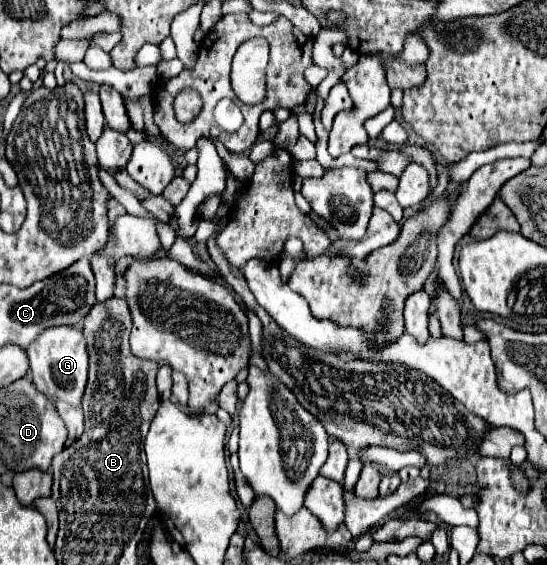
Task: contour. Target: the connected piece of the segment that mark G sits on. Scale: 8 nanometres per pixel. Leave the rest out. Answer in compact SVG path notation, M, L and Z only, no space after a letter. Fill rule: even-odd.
M50 327L26 347L34 385L48 399L62 399L70 405L80 405L88 379L88 345L80 327Z

